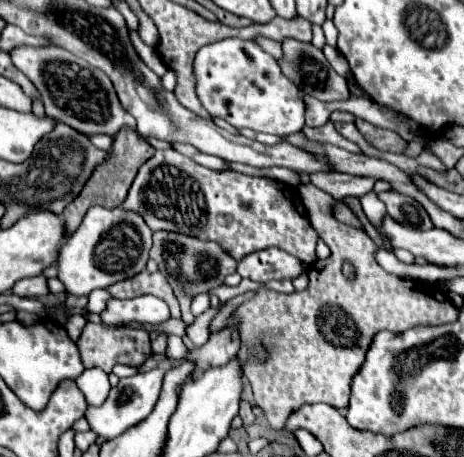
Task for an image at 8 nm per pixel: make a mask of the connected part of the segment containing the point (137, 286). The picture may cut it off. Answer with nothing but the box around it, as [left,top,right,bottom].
[108,271,180,319]

